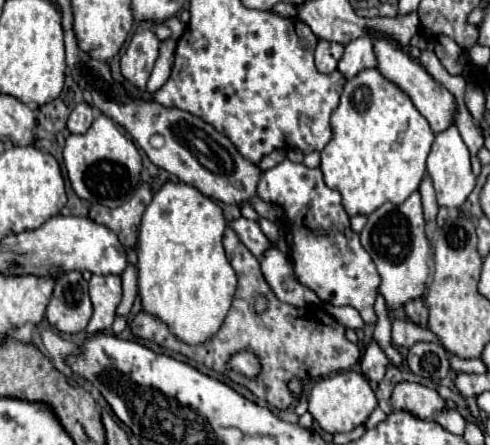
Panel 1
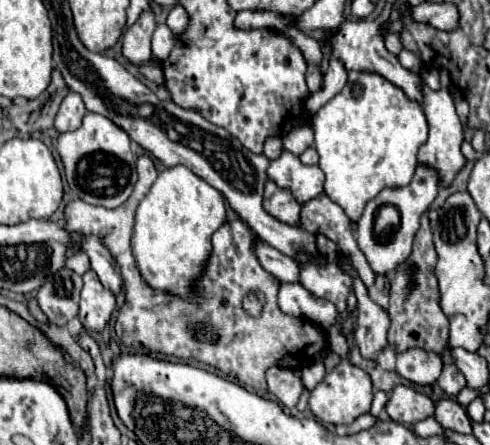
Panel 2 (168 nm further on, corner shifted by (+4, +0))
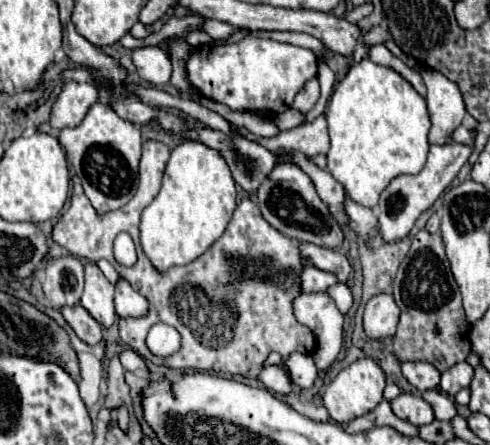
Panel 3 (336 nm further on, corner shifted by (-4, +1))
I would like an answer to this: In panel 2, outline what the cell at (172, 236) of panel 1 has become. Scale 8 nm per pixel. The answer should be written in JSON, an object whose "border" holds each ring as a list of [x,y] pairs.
{"border":[[[166,167],[136,209],[132,253],[144,281],[178,297],[192,297],[192,285],[202,275],[212,251],[210,237],[226,221],[224,195],[194,175],[188,167]]]}

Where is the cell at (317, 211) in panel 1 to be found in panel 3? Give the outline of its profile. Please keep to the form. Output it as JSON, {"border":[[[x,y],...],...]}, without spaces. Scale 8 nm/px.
{"border":[[[334,284],[328,288],[328,294],[334,298],[336,306],[346,314],[352,308],[352,292],[346,284]]]}

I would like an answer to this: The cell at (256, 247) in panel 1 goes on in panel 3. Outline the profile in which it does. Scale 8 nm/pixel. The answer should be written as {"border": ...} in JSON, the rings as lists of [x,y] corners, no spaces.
{"border":[[[304,264],[302,274],[300,274],[300,282],[302,282],[302,292],[326,292],[328,286],[338,282],[338,278],[334,274],[318,270],[312,264]]]}

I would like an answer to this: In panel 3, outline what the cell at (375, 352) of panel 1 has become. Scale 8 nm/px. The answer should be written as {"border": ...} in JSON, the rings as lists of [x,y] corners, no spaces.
{"border":[[[378,294],[364,308],[364,332],[372,340],[392,338],[396,332],[400,310],[390,294]]]}

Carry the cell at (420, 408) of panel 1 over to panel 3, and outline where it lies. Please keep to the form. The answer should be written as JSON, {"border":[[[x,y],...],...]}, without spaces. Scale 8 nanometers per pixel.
{"border":[[[402,392],[398,398],[390,402],[390,406],[398,418],[408,420],[414,426],[424,426],[434,420],[434,410],[422,396]]]}

